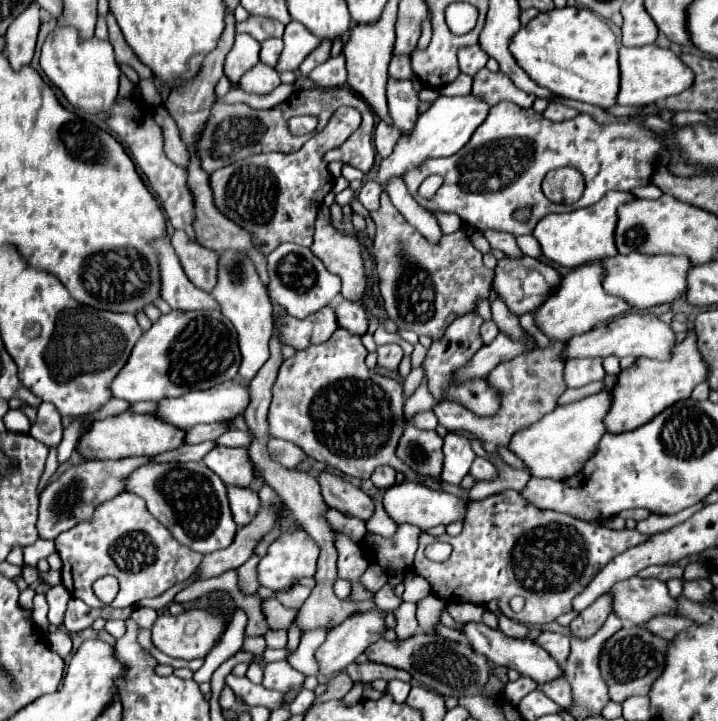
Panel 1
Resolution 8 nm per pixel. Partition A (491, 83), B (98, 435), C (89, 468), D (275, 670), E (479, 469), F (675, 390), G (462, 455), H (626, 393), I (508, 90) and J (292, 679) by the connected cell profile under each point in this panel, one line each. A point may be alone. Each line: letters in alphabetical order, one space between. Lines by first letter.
A I
B
C
D J
E
F H
G

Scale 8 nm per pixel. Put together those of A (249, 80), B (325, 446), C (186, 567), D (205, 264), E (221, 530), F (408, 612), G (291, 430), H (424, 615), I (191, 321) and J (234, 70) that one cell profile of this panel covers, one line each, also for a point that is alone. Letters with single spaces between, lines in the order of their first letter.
A
B G
C
D
E
F
H
I
J

